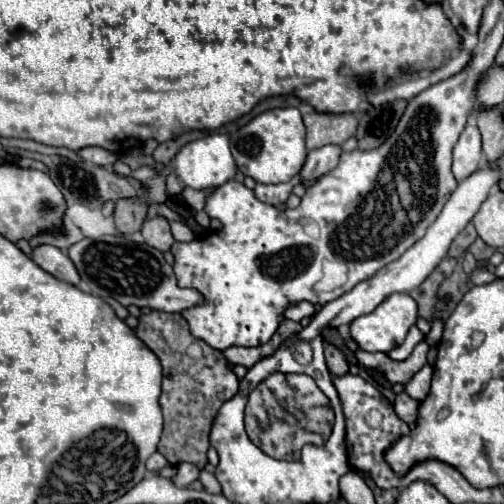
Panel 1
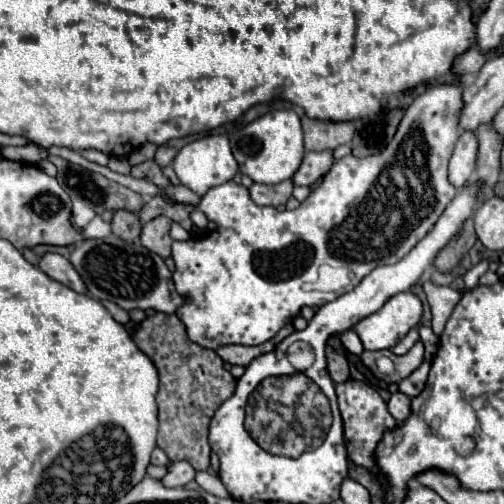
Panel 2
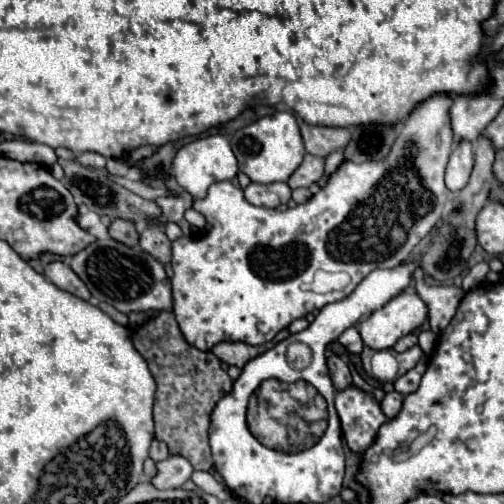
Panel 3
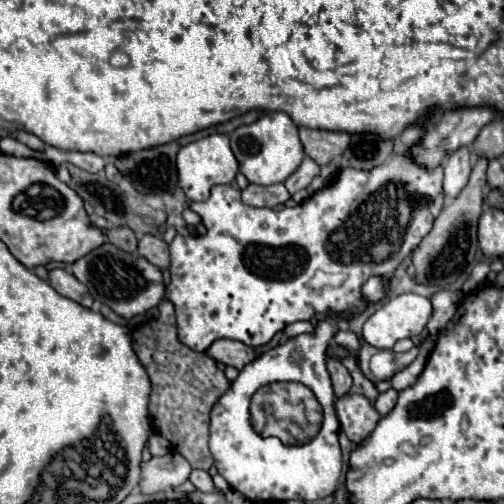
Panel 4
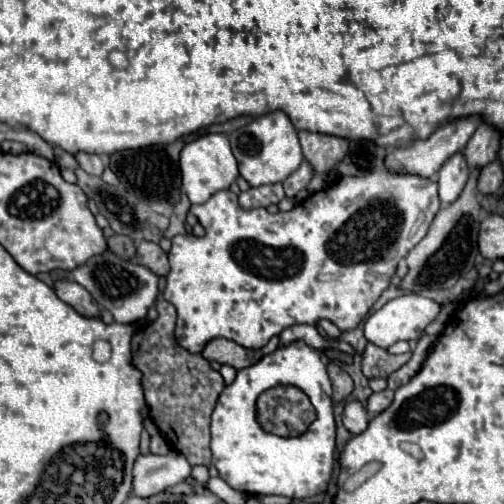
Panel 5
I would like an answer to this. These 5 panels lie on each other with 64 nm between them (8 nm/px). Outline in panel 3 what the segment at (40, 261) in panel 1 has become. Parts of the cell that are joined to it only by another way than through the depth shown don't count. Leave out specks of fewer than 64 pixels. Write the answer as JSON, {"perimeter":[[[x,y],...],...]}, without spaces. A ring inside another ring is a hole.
{"perimeter":[[[54,262],[50,266],[46,266],[44,270],[44,276],[54,284],[58,286],[60,290],[64,292],[70,292],[82,300],[90,300],[90,292],[86,288],[86,284],[64,264],[64,262]]]}

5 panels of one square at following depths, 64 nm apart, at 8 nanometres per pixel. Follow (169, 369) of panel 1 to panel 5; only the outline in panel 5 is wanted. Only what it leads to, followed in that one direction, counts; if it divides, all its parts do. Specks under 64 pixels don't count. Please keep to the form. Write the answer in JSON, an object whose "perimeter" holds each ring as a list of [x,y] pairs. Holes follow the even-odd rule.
{"perimeter":[[[158,300],[158,318],[148,326],[140,328],[132,338],[132,366],[142,372],[142,388],[146,406],[154,424],[160,428],[164,438],[182,452],[192,466],[210,466],[210,414],[216,406],[224,380],[220,372],[210,368],[210,362],[200,354],[190,354],[174,340],[176,308]]]}

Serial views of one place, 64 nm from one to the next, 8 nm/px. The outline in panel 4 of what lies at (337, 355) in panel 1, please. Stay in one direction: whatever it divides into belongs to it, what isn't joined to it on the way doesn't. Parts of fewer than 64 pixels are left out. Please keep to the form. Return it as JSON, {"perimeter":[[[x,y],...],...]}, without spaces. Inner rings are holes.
{"perimeter":[[[334,358],[328,360],[328,372],[330,372],[330,378],[332,378],[332,384],[334,384],[334,394],[338,398],[346,396],[350,386],[352,386],[352,378],[348,374],[348,370]]]}

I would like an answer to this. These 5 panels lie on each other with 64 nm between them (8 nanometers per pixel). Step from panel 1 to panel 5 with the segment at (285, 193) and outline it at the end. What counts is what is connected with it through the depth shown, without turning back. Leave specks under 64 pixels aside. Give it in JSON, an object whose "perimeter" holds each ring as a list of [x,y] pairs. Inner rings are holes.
{"perimeter":[[[268,184],[268,186],[258,186],[250,188],[248,192],[242,192],[238,198],[240,208],[244,210],[254,210],[254,208],[268,208],[270,204],[278,204],[284,198],[282,184]]]}

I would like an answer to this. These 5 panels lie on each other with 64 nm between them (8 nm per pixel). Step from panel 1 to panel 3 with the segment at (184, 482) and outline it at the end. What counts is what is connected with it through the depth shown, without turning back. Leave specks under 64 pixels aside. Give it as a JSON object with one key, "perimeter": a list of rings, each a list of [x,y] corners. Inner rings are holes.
{"perimeter":[[[170,454],[166,460],[156,462],[156,476],[150,478],[152,486],[158,490],[166,490],[166,488],[180,488],[194,472],[192,464],[176,454]]]}

